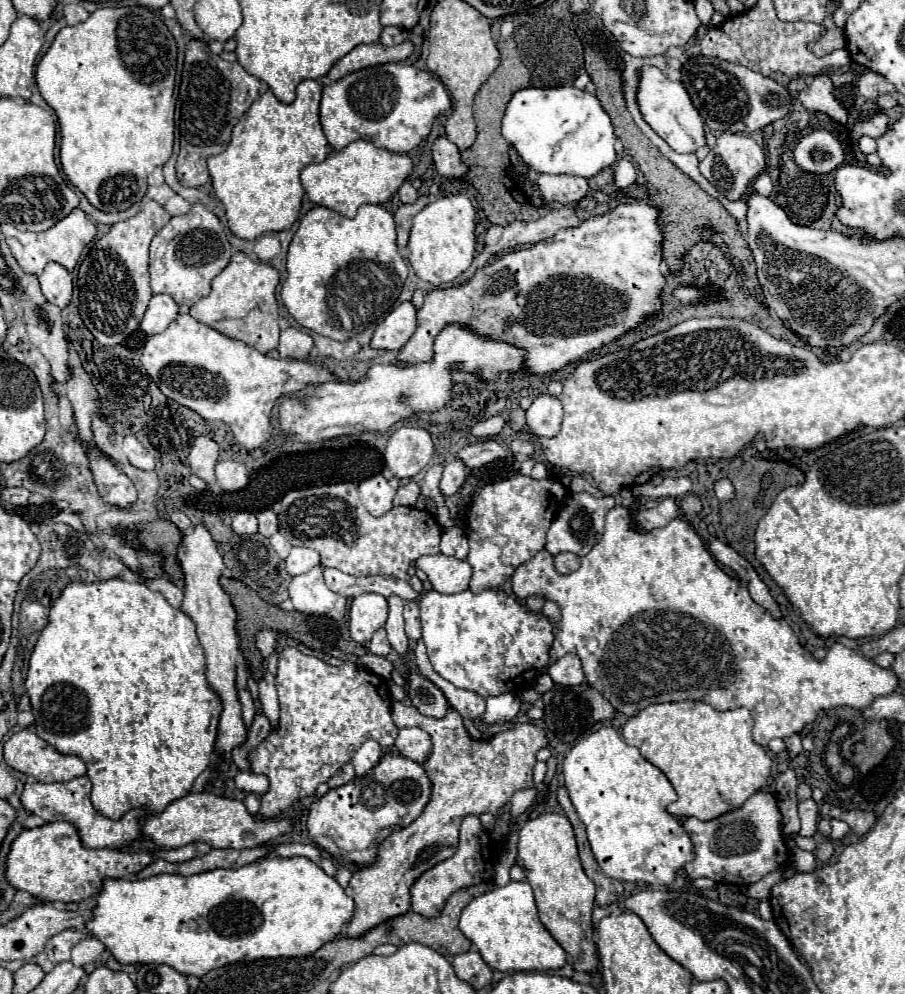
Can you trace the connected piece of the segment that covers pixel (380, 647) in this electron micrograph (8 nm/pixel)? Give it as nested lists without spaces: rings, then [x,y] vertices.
[[[379,629],[379,631],[373,635],[373,639],[371,639],[371,643],[369,643],[369,651],[375,653],[375,655],[383,655],[383,657],[389,655],[391,645],[389,645],[389,641],[387,641],[385,629]]]

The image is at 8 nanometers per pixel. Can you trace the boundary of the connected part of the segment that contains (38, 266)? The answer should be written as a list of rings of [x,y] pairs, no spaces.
[[[77,207],[65,219],[61,219],[59,223],[55,223],[51,229],[47,229],[43,233],[21,233],[13,225],[7,225],[7,223],[1,225],[1,231],[3,231],[7,245],[11,247],[15,259],[19,261],[21,269],[29,275],[39,275],[49,261],[55,261],[55,263],[63,265],[65,269],[73,271],[85,245],[95,237],[95,223],[91,223],[87,219],[87,215]]]

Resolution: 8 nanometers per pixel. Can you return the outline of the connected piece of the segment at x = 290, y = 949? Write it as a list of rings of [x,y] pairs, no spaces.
[[[275,857],[275,859],[263,859],[263,861],[255,861],[249,863],[241,869],[215,869],[215,871],[205,871],[199,875],[155,875],[149,879],[105,879],[103,881],[103,891],[97,895],[97,903],[93,907],[93,919],[85,923],[85,927],[89,929],[89,933],[99,939],[107,951],[111,951],[111,955],[121,963],[121,965],[129,965],[129,963],[145,963],[145,965],[169,965],[173,969],[177,969],[183,975],[195,975],[195,977],[203,977],[207,971],[211,969],[219,969],[225,967],[229,963],[235,961],[255,961],[255,959],[275,959],[275,957],[305,957],[315,953],[319,947],[323,947],[323,943],[329,943],[331,939],[335,939],[343,925],[347,925],[351,921],[351,915],[355,911],[353,899],[345,895],[343,887],[329,877],[317,863],[313,863],[307,857]]]

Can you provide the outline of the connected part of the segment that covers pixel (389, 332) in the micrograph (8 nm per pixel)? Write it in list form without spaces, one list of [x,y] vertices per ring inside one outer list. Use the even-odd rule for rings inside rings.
[[[403,301],[383,319],[383,323],[379,323],[371,339],[371,347],[399,351],[415,333],[415,313],[415,305],[411,301]]]

